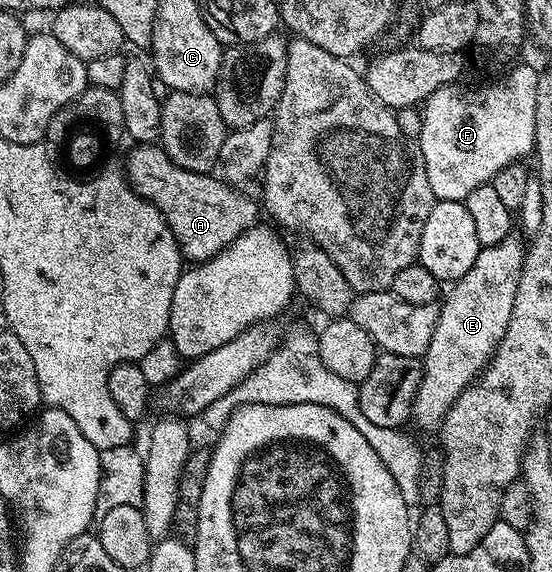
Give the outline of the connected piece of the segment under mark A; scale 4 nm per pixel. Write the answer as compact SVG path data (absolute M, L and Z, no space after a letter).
M140 143L135 148L128 157L128 184L142 199L162 211L170 231L174 231L174 239L180 244L180 255L185 262L208 261L257 224L261 206L239 193L239 188L217 179L212 173L195 173L178 167L159 143Z

